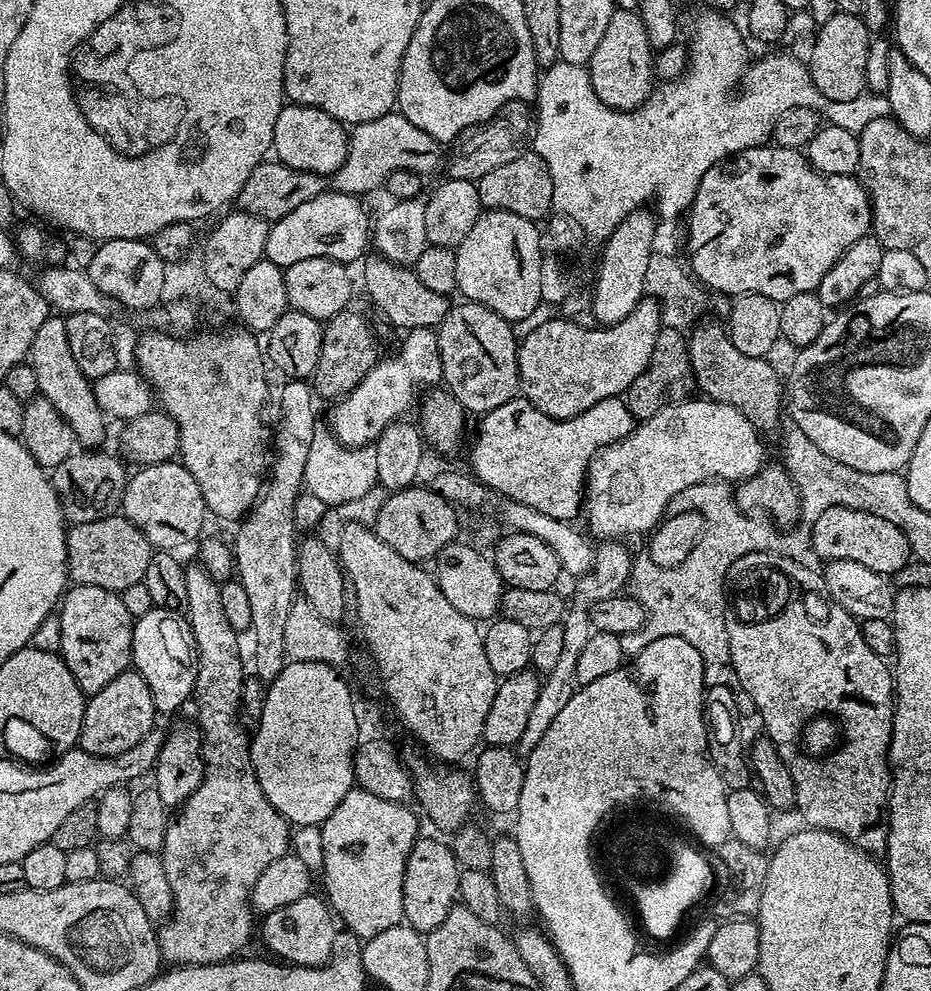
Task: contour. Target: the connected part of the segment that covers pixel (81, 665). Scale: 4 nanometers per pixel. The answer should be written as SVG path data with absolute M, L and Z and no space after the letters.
M72 584L58 605L58 615L62 626L62 646L58 654L85 694L102 690L102 686L114 682L118 674L129 671L134 617L122 606L119 594L102 590L102 586Z

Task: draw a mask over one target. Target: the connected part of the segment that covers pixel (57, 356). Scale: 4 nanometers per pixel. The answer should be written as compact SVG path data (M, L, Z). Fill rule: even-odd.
M50 314L46 318L46 322L42 322L42 326L38 326L38 330L34 334L34 342L28 351L27 359L32 365L34 374L38 374L39 395L47 398L50 406L54 406L54 410L58 410L58 414L62 414L62 418L70 426L77 445L84 450L99 449L103 445L100 443L104 440L106 417L94 398L92 381L89 380L86 374L82 374L82 370L78 370L78 364L74 362L74 354L71 353L70 342L66 338L66 322L63 315Z

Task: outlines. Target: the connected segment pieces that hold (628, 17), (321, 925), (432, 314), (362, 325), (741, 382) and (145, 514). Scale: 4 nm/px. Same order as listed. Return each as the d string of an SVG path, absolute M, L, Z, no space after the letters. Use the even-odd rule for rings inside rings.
M616 9L616 13L606 25L606 34L602 34L602 42L598 42L598 50L594 50L586 67L590 74L594 94L598 94L598 98L602 98L602 102L606 102L606 106L617 108L620 112L632 112L648 101L648 95L651 94L654 87L654 81L652 81L652 76L654 77L654 49L650 46L650 38L646 38L646 26L642 26L639 12Z
M303 896L298 902L290 902L263 917L264 944L273 952L273 957L301 968L318 968L333 959L338 921L327 901L317 896Z
M379 254L369 255L364 264L364 288L372 299L372 304L399 330L410 328L435 329L446 318L450 307L449 297L434 294L424 283L418 282L411 267L400 267L392 264ZM369 259L369 260L368 260ZM368 260L368 261L367 261Z
M345 310L334 314L324 325L321 354L318 357L316 371L310 377L311 387L321 400L335 402L345 396L368 372L377 367L376 340L372 337L372 328L353 310Z
M704 318L691 329L687 337L688 353L690 354L690 366L696 379L696 388L707 399L717 400L719 404L733 404L739 412L746 414L746 418L757 430L772 428L776 423L779 425L780 412L782 416L782 376L776 373L776 368L763 356L747 356L734 346L734 342L728 338L728 329L723 323Z
M175 459L162 461L161 464L140 466L128 477L124 497L120 503L122 515L126 517L151 542L156 550L177 550L191 540L201 539L206 509L202 490L194 482L194 474L186 470Z

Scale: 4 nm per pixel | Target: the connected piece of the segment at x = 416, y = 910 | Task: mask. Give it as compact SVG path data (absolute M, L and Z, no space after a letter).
M434 837L418 838L410 850L410 858L406 858L406 874L402 878L402 910L404 911L404 923L414 931L427 934L438 926L442 926L443 919L457 903L460 891L460 874L462 868L452 853L451 847Z

